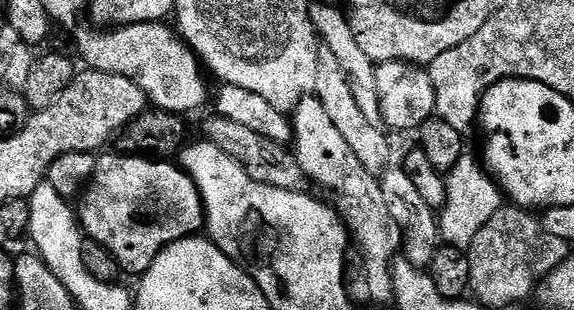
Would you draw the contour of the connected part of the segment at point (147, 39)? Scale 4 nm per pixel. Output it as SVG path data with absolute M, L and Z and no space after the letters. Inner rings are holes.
M148 21L142 25L118 25L113 28L88 27L78 35L77 49L88 68L131 79L131 83L145 92L150 106L185 115L188 109L199 108L208 97L210 100L211 89L209 93L205 86L206 74L197 54L167 26Z

